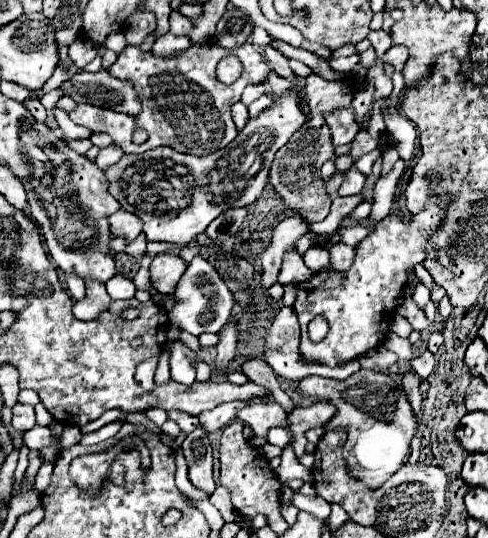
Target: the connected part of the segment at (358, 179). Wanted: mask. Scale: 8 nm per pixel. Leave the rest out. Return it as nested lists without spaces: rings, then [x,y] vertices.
[[[351,168],[351,170],[345,174],[343,184],[341,184],[341,188],[337,190],[337,194],[339,194],[339,196],[353,196],[353,194],[361,194],[363,186],[365,186],[365,176],[363,176],[357,168]]]

